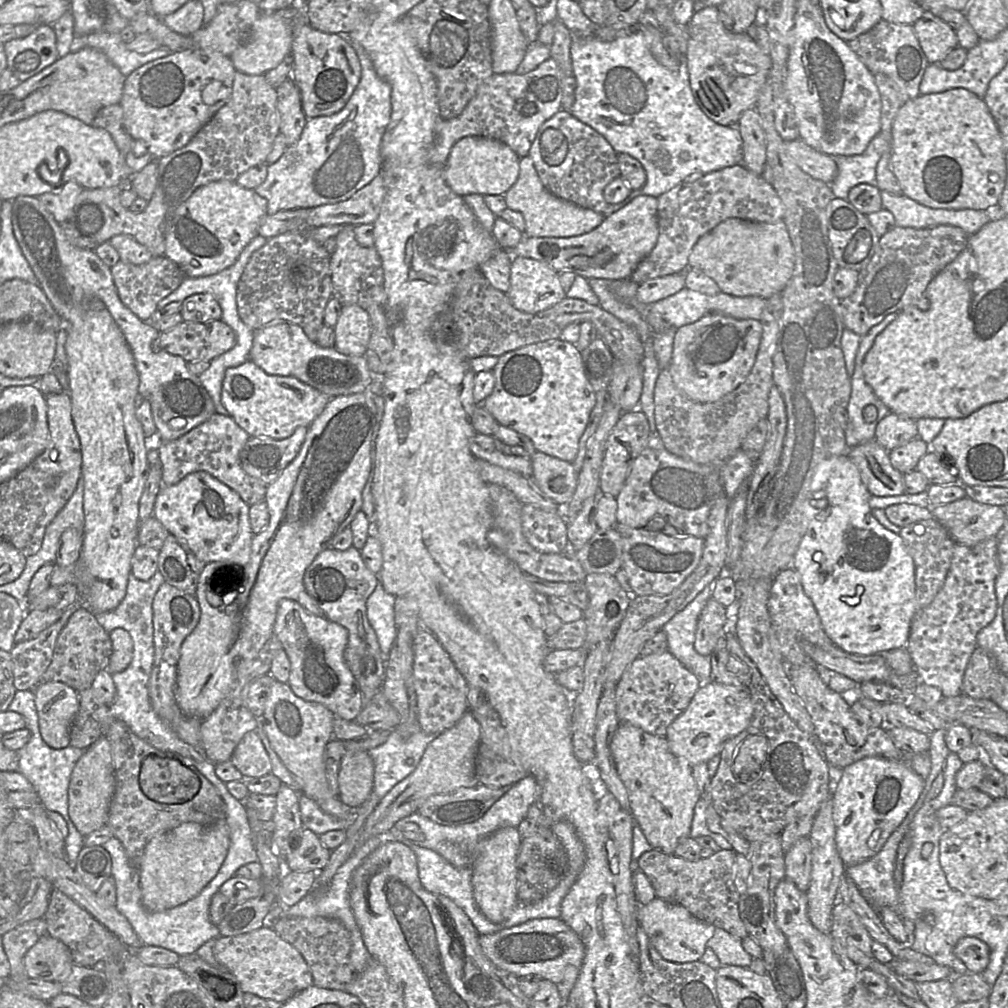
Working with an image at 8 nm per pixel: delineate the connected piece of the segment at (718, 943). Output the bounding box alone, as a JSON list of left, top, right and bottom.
[707,927,753,968]

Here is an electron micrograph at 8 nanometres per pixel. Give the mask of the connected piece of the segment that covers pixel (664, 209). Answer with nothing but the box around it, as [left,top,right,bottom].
[630,163,784,284]

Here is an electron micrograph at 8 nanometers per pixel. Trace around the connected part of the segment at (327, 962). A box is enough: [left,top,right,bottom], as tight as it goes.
[271,917,356,991]

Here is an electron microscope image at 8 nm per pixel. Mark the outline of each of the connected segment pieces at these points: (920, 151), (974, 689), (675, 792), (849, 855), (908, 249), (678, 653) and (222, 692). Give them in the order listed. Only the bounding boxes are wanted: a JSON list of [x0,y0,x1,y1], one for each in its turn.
[[891,88,1006,209],[961,647,1002,703],[612,723,701,855],[832,757,924,866],[840,225,969,336],[662,583,713,682],[176,391,377,720]]

